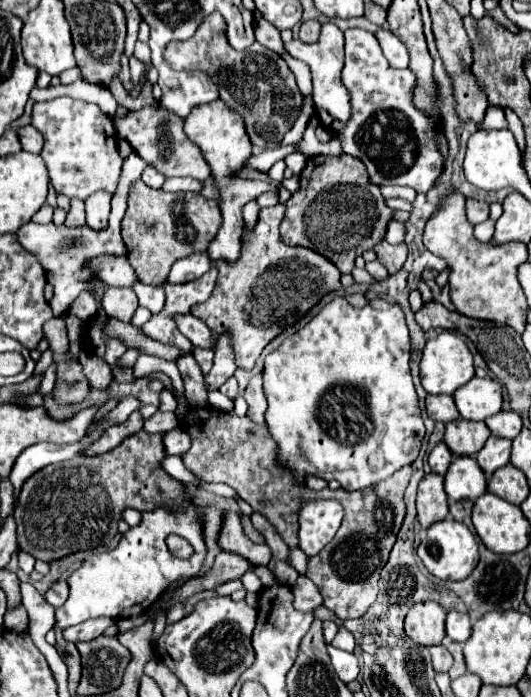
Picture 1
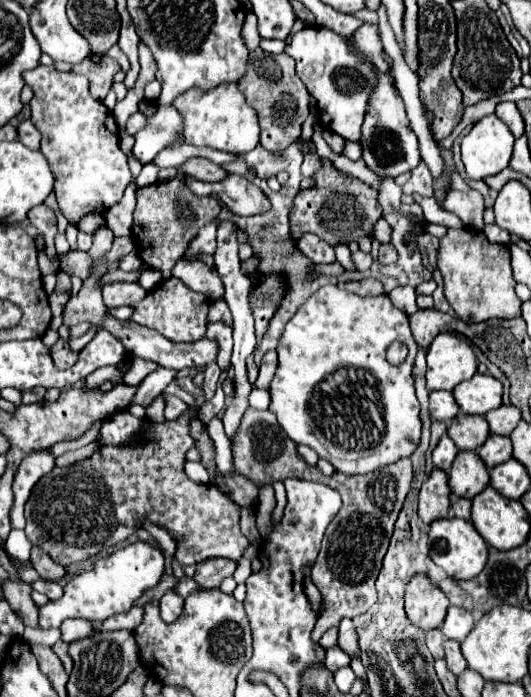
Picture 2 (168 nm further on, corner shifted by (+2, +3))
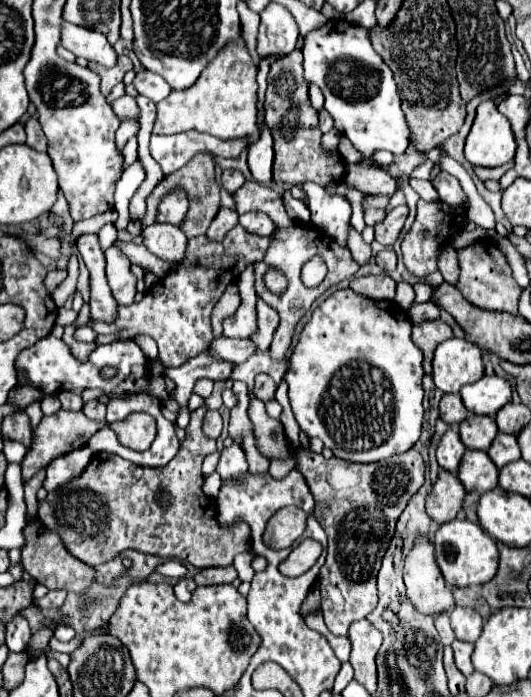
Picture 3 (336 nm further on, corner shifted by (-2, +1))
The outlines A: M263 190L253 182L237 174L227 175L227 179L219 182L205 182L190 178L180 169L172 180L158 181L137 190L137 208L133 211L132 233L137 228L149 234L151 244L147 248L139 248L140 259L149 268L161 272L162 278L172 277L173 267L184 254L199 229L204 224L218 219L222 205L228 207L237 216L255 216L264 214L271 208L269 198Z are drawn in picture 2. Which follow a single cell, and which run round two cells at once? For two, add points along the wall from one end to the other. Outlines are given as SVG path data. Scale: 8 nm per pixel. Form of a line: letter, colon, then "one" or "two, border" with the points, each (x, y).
A: two, border (188, 177), (185, 183), (192, 191), (198, 195), (211, 194), (222, 204)

